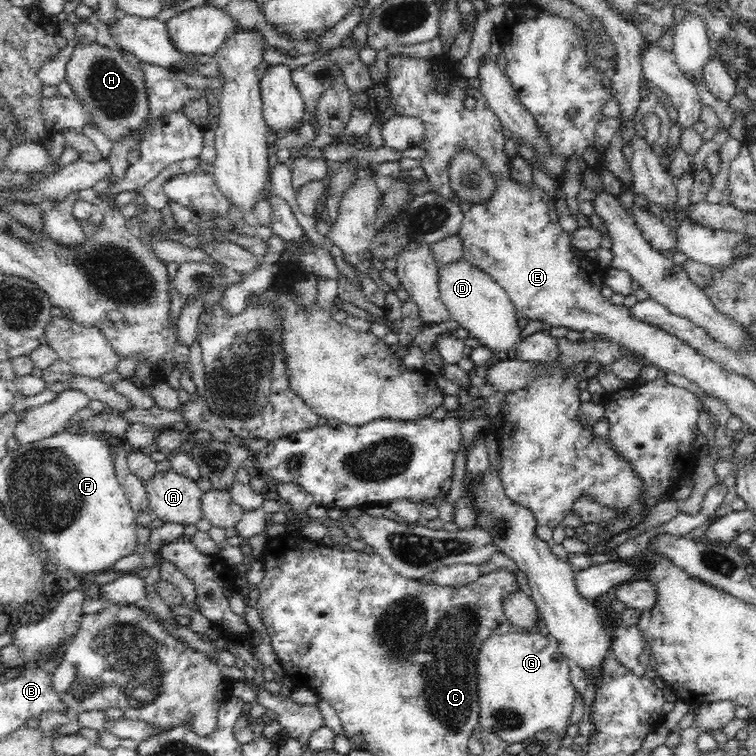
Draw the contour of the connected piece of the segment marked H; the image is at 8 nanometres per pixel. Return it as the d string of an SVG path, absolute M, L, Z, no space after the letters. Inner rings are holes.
M97 42L91 45L78 43L66 63L65 79L88 112L91 122L112 144L128 133L135 133L145 123L149 102L144 71L140 67L131 67L122 57L120 49L109 49Z

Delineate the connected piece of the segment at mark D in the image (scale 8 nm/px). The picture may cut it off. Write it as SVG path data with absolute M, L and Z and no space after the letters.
M460 258L439 268L438 282L441 302L449 311L450 319L469 331L471 338L477 338L482 347L492 352L517 348L522 328L518 327L516 310L508 294L486 272Z

